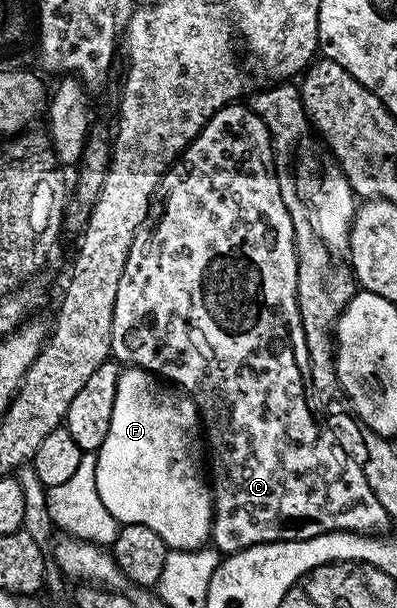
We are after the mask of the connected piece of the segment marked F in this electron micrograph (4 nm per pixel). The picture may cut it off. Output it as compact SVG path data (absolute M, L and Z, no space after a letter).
M127 365L118 376L108 436L104 436L104 444L96 451L96 492L100 492L107 515L118 524L144 524L144 528L152 528L170 550L203 549L212 538L214 500L198 442L200 446L200 419L194 399L171 388L149 370Z

